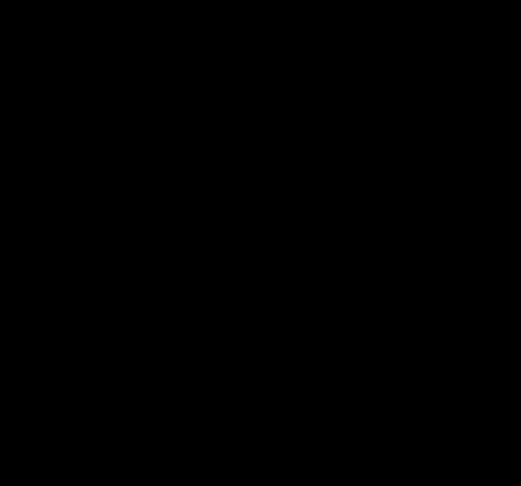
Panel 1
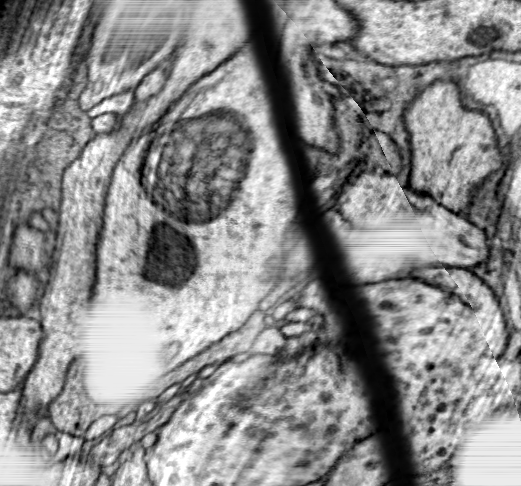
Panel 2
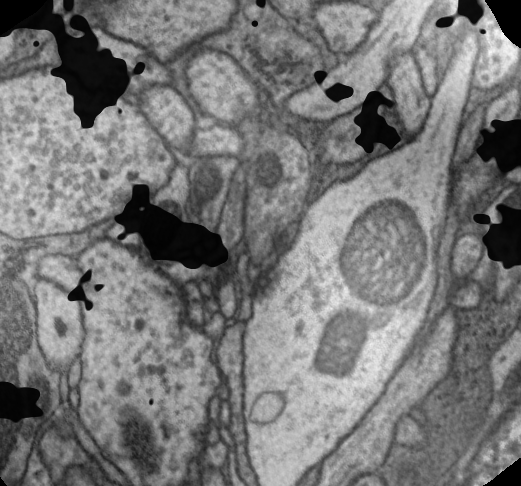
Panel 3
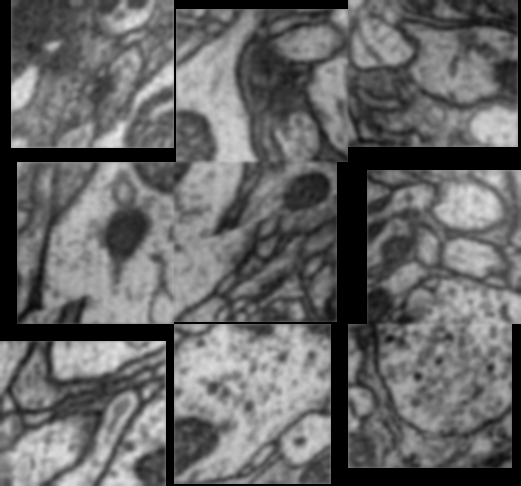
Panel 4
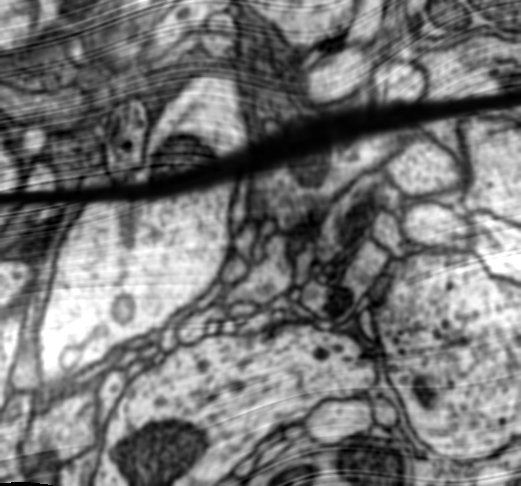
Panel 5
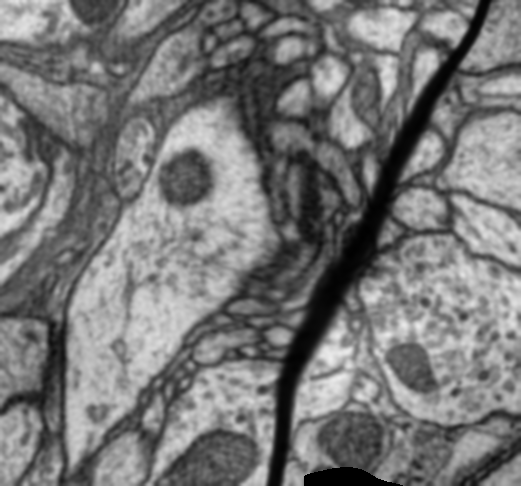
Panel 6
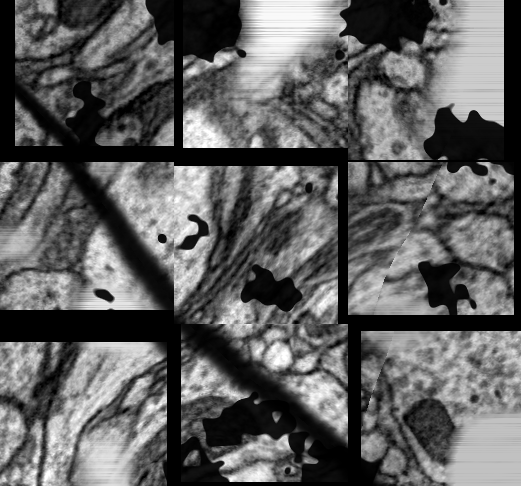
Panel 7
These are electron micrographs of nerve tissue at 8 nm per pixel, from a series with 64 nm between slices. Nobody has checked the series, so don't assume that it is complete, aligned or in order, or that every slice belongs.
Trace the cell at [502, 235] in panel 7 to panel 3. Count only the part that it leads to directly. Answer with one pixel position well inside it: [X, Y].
[172, 118]

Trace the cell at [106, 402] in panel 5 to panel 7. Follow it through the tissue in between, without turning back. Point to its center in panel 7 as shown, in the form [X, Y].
[140, 388]

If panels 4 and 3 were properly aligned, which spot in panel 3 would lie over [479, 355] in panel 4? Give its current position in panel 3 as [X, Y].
[30, 144]

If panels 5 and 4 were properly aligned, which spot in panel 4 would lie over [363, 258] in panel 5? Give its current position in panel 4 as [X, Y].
[409, 271]

